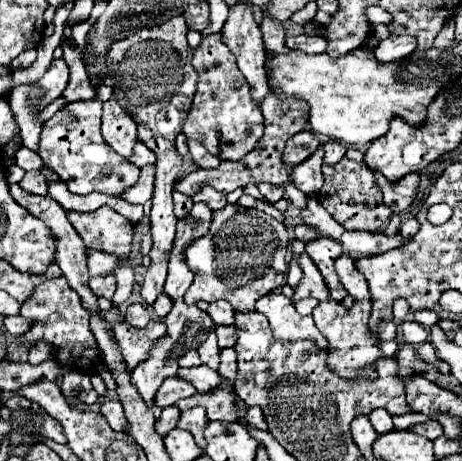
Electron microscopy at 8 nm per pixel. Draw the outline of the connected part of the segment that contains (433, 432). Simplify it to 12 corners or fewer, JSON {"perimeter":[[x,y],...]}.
{"perimeter":[[435,421],[413,425],[411,431],[431,439],[443,435],[443,427]]}

